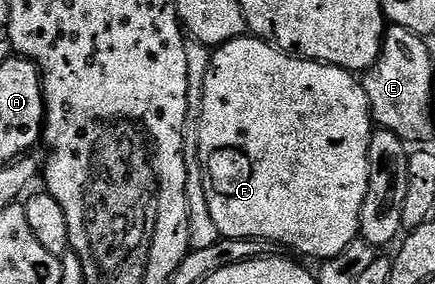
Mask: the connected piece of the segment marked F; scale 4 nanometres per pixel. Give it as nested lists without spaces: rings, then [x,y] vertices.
[[[243,34],[211,51],[202,91],[202,125],[198,129],[198,157],[204,178],[204,194],[208,198],[208,211],[212,213],[212,222],[216,222],[219,237],[228,240],[271,240],[283,249],[295,248],[299,257],[311,256],[315,262],[336,258],[336,254],[340,254],[340,250],[344,250],[348,242],[359,239],[362,230],[360,214],[370,181],[368,142],[372,131],[372,117],[368,94],[355,73],[345,72],[343,68],[331,64],[322,64],[319,60],[304,60],[301,56],[292,56],[253,34]]]

